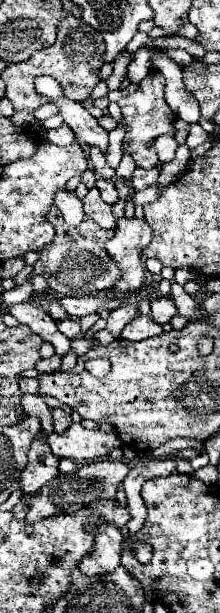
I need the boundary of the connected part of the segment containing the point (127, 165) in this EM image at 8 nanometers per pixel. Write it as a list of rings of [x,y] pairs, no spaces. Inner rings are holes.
[[[125,142],[123,160],[121,160],[119,168],[117,168],[117,176],[121,176],[121,178],[131,178],[131,176],[133,176],[133,170],[135,170],[135,162],[133,162],[133,158],[131,158],[131,154],[129,154],[129,150],[127,150],[127,142]]]

